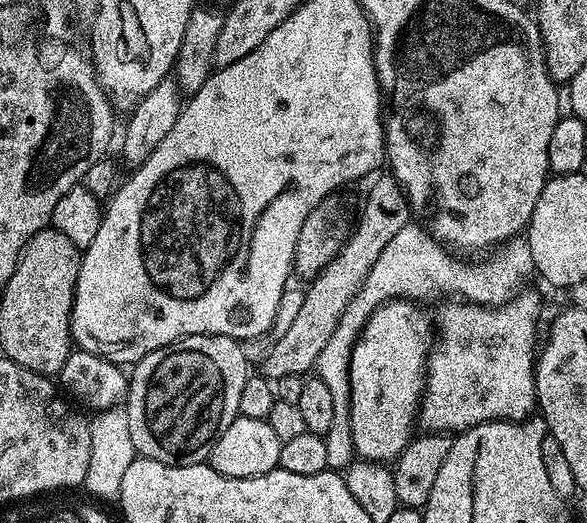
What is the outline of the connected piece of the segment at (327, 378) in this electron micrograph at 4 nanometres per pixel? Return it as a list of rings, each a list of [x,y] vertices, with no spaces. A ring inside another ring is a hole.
[[[409,222],[400,229],[388,244],[381,249],[376,262],[363,280],[362,285],[355,292],[346,309],[338,318],[335,331],[324,345],[316,363],[316,376],[328,386],[332,392],[332,401],[335,411],[331,427],[324,435],[328,448],[328,467],[335,472],[345,471],[355,459],[354,441],[352,440],[352,424],[350,423],[350,357],[354,352],[354,343],[358,335],[366,327],[366,321],[374,315],[379,306],[385,302],[396,299],[396,294],[404,290],[422,290],[416,288],[416,282],[412,282],[412,252],[416,254],[416,232],[423,230],[423,225],[418,222]]]

